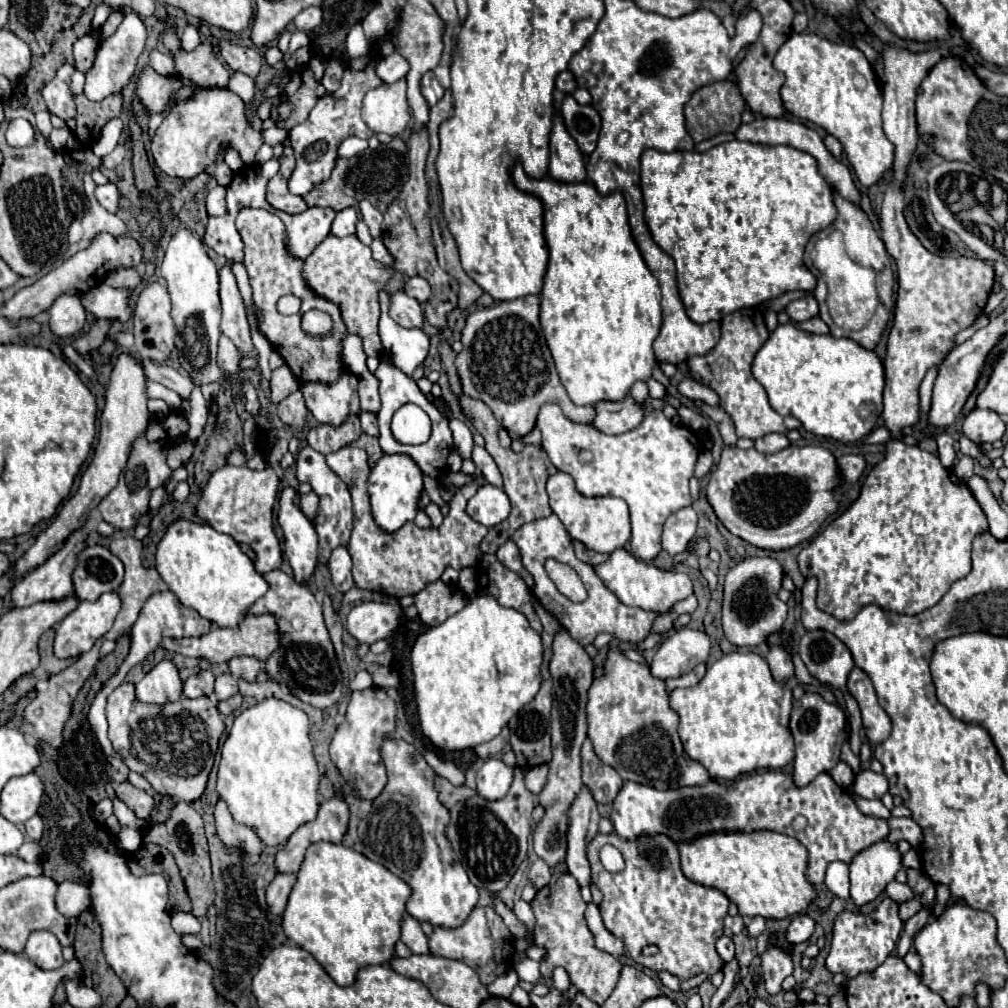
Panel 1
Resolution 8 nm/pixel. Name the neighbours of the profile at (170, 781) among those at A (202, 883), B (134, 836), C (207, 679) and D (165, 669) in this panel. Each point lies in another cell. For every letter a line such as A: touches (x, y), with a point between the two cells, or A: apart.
A: touches (183, 801)
B: apart
C: touches (197, 696)
D: touches (153, 703)

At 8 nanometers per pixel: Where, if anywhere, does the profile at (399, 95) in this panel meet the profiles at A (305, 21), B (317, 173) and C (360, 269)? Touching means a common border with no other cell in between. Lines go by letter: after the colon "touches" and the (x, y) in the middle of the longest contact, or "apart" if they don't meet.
A: apart
B: touches (361, 109)
C: apart

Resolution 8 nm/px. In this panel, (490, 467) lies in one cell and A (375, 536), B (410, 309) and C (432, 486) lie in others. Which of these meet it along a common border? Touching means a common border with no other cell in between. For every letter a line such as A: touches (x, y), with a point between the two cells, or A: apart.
A: touches (482, 477)
B: apart
C: apart

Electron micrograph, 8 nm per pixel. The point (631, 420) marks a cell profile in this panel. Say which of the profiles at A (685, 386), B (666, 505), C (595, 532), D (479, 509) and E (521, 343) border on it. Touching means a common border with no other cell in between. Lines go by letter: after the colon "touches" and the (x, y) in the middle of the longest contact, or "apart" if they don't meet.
A: apart
B: touches (621, 432)
C: apart
D: apart
E: touches (594, 415)

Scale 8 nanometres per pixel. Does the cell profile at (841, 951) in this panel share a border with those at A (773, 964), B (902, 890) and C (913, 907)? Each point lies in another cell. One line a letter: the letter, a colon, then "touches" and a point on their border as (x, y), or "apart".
A: apart
B: touches (893, 900)
C: touches (898, 915)

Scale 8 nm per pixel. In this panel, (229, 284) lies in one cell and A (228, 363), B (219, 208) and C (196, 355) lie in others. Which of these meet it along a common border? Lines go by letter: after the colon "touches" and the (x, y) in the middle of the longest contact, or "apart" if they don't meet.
A: touches (233, 343)
B: apart
C: touches (220, 302)

